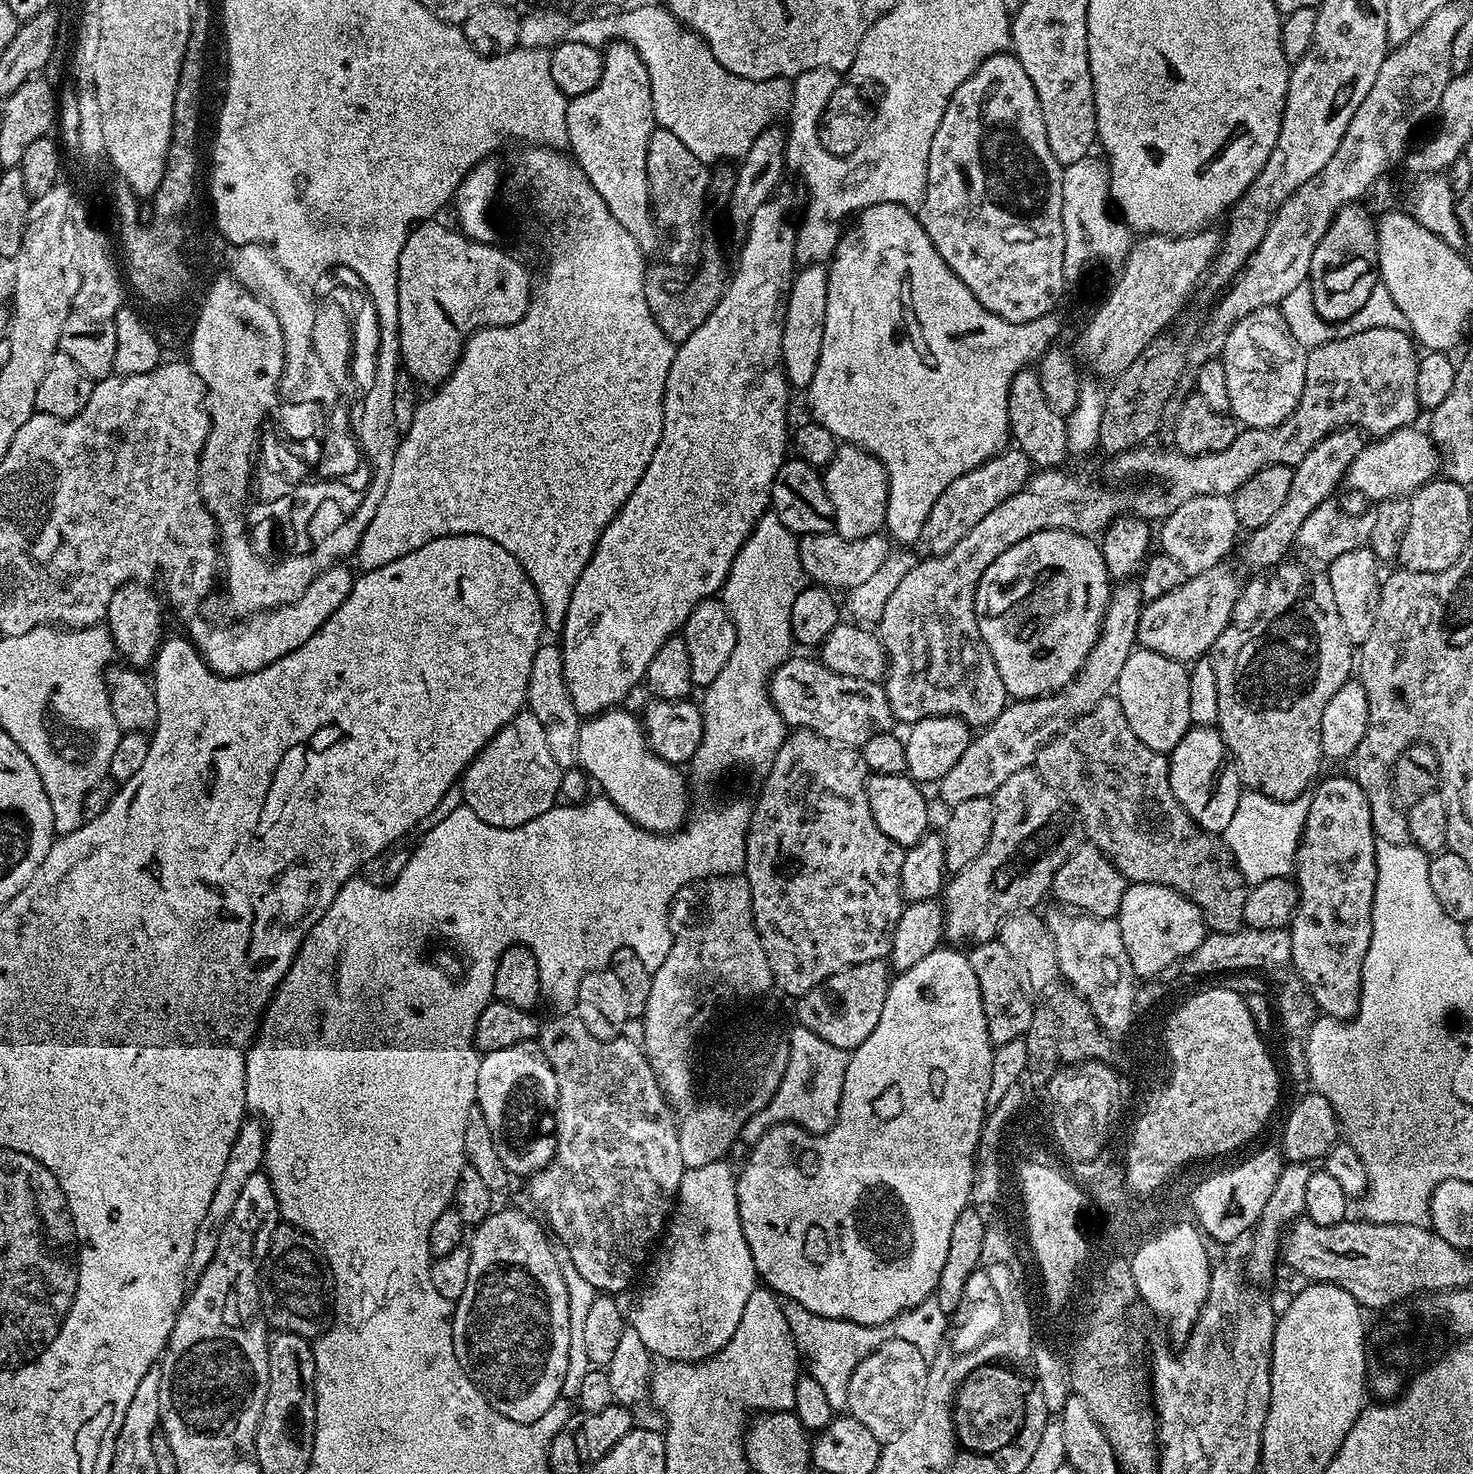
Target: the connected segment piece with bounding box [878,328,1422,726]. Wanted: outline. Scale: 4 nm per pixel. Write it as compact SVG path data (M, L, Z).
M1375 328L1374 330L1355 332L1349 336L1343 336L1341 340L1331 340L1322 346L1311 349L1306 355L1306 378L1302 386L1302 398L1298 402L1296 409L1278 426L1274 426L1273 428L1244 428L1237 431L1234 442L1229 448L1221 452L1215 452L1209 456L1183 456L1181 452L1177 452L1171 447L1168 447L1169 449L1143 448L1143 446L1129 448L1126 452L1117 452L1111 458L1105 459L1108 461L1101 466L1096 480L1090 481L1085 488L1082 477L1075 476L1072 472L1064 472L1065 469L1063 467L1046 468L1037 471L1028 479L1028 484L1025 488L1018 490L1018 494L1006 498L1006 502L994 506L994 510L990 510L990 514L986 514L986 518L982 518L982 522L978 522L978 526L974 526L970 530L970 534L966 534L966 538L958 538L958 542L954 542L954 546L950 546L950 550L946 550L946 554L942 554L941 556L929 555L927 557L928 560L921 559L917 562L904 575L902 582L898 582L898 586L894 586L894 594L890 594L890 598L886 598L886 606L882 610L878 621L878 635L880 645L884 647L884 653L888 656L888 671L882 681L882 687L886 698L890 702L890 710L893 717L899 723L901 720L904 726L911 726L922 718L930 718L931 716L959 716L969 726L977 726L976 724L987 726L996 721L998 714L1002 714L1002 710L1009 703L1010 697L1006 686L1002 682L1002 674L998 674L998 666L994 662L994 658L990 654L990 650L986 646L982 634L978 630L978 618L976 617L976 591L978 590L978 582L982 578L982 574L990 566L990 562L994 562L994 558L998 558L998 554L1002 554L1022 538L1030 538L1030 534L1041 532L1042 530L1064 528L1067 532L1078 532L1081 536L1095 537L1097 534L1103 533L1104 529L1120 516L1138 516L1141 520L1162 522L1167 516L1174 514L1174 510L1178 510L1178 506L1182 506L1182 502L1190 502L1190 498L1198 498L1199 496L1231 497L1233 492L1237 492L1240 489L1242 482L1254 478L1254 474L1258 474L1258 470L1262 470L1266 466L1274 466L1275 464L1291 464L1295 466L1298 462L1302 462L1302 458L1306 458L1306 454L1310 454L1310 450L1318 441L1326 438L1331 432L1336 431L1337 428L1359 428L1361 432L1367 434L1369 437L1381 438L1390 435L1392 432L1397 432L1399 428L1415 425L1417 423L1416 415L1421 415L1422 412L1420 403L1418 402L1418 366L1420 362L1418 351L1416 352L1415 347L1417 348L1417 345L1414 343L1413 337L1405 330Z

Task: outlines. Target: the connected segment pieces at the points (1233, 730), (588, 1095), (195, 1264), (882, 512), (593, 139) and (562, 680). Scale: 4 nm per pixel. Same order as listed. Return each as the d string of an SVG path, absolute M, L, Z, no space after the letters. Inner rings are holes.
M1288 563L1277 564L1267 577L1266 607L1262 609L1262 618L1248 628L1225 628L1210 649L1214 675L1218 678L1216 724L1220 737L1240 773L1241 785L1275 800L1299 800L1317 779L1316 771L1323 757L1323 711L1330 698L1341 690L1354 672L1354 645L1338 616L1327 575L1304 564Z
M556 1014L551 1017L553 1020L549 1024L545 1023L538 1035L538 1043L544 1051L543 1059L546 1061L551 1079L554 1081L554 1120L556 1116L556 1128L554 1135L556 1138L556 1149L552 1155L552 1161L545 1166L541 1172L527 1177L528 1196L533 1204L542 1212L543 1223L547 1231L554 1237L555 1243L570 1254L570 1262L574 1264L578 1274L582 1276L600 1294L617 1294L624 1292L632 1284L632 1279L636 1276L636 1271L641 1271L642 1265L649 1259L658 1237L664 1232L669 1221L670 1213L679 1194L679 1183L685 1172L682 1162L682 1146L680 1145L680 1134L678 1131L678 1120L672 1117L669 1101L666 1099L663 1089L660 1087L652 1065L648 1063L648 1058L644 1054L643 1047L636 1044L629 1038L618 1040L596 1040L586 1026L575 1014Z
M248 1118L242 1127L238 1138L234 1138L234 1146L230 1146L230 1158L226 1158L226 1170L222 1170L222 1179L214 1194L210 1197L210 1206L206 1209L206 1215L202 1222L198 1222L198 1230L194 1230L194 1250L190 1250L190 1262L188 1263L189 1281L195 1282L210 1266L214 1258L214 1250L218 1250L218 1238L222 1238L222 1226L226 1226L226 1218L234 1211L234 1205L238 1203L238 1194L242 1194L250 1174L261 1171L264 1162L264 1137L266 1129L259 1119Z
M841 443L834 458L822 469L826 494L832 503L832 519L836 535L844 540L875 536L885 527L888 505L888 475L880 460L856 448Z
M624 40L611 41L603 49L603 54L602 78L598 86L568 101L568 148L572 159L586 174L590 186L602 194L602 202L606 202L610 214L622 222L645 254L652 254L659 246L661 237L650 207L646 174L650 138L658 126L656 104L650 90L650 74L638 50Z
M552 642L541 643L540 649L534 654L534 662L530 666L530 678L528 679L528 694L526 697L527 711L538 718L543 733L546 734L546 746L550 748L550 754L554 756L554 762L558 762L561 769L568 770L571 764L577 763L576 747L578 746L578 734L582 717L576 711L576 707L570 702L570 696L566 690L566 678L564 677L564 654L559 647ZM540 716L560 716L560 722L548 724Z

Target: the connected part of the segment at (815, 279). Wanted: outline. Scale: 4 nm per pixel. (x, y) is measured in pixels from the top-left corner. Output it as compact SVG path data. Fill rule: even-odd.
M812 262L795 273L792 286L784 301L784 315L782 317L782 358L784 372L788 375L789 385L793 389L807 390L814 378L814 370L818 370L818 358L822 354L822 330L826 326L826 286L828 273L819 263Z

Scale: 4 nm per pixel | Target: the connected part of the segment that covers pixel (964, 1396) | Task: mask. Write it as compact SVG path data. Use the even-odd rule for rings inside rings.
M985 1364L971 1371L959 1386L953 1404L957 1441L973 1455L996 1453L1010 1444L1024 1421L1024 1386L1010 1370Z

